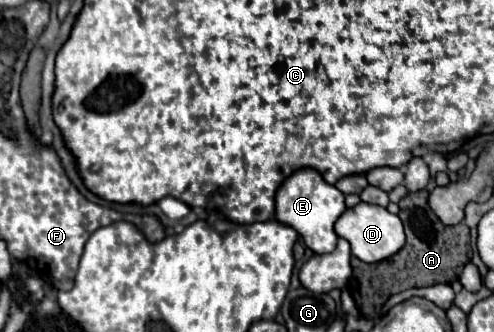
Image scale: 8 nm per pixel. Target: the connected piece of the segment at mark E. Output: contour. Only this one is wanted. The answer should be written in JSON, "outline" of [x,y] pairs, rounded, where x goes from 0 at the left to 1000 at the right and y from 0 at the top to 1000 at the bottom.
{"outline":[[[609,509],[597,515],[561,575],[561,630],[557,630],[557,660],[593,684],[617,726],[626,750],[638,762],[666,762],[682,738],[682,702],[674,690],[678,666],[686,648],[702,630],[698,623],[698,587],[682,575],[678,557],[658,551],[658,539],[634,515],[634,509]]]}

